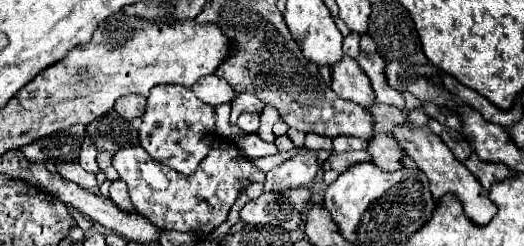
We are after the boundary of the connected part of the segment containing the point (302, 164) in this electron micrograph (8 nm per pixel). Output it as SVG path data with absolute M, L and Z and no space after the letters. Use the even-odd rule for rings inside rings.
M304 148L266 174L264 190L282 192L282 188L308 186L314 180L316 172L318 172L318 154L314 150Z

